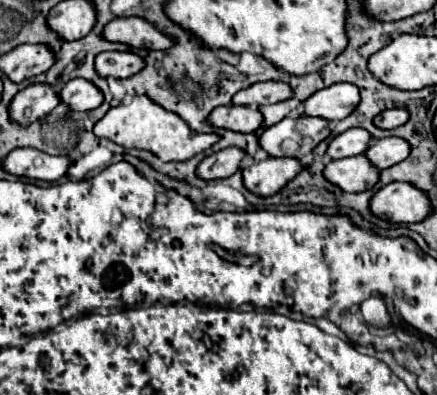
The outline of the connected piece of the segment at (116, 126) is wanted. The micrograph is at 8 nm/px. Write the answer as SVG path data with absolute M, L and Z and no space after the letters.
M136 95L130 103L120 103L118 107L112 107L100 123L94 127L96 137L106 137L126 149L148 149L154 155L158 155L164 161L186 161L194 157L196 153L202 153L210 149L216 141L216 133L198 133L190 129L184 119L172 111L166 111L162 105L152 101L148 95Z

